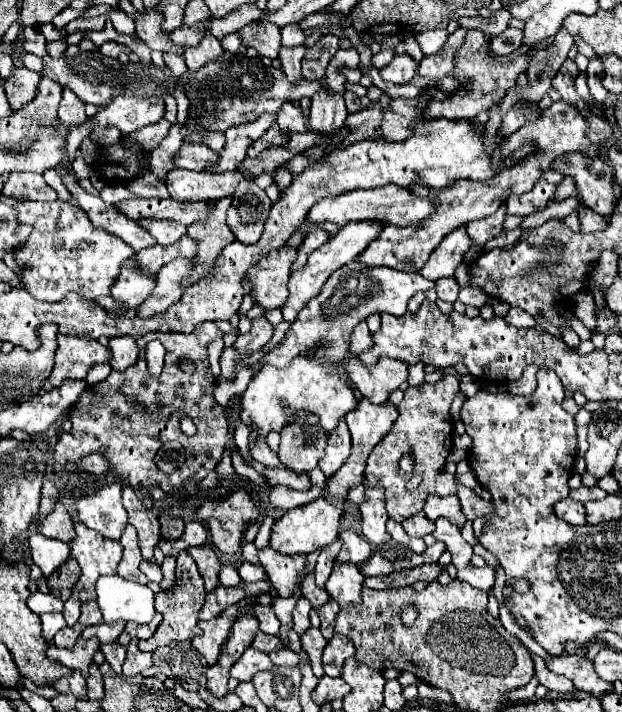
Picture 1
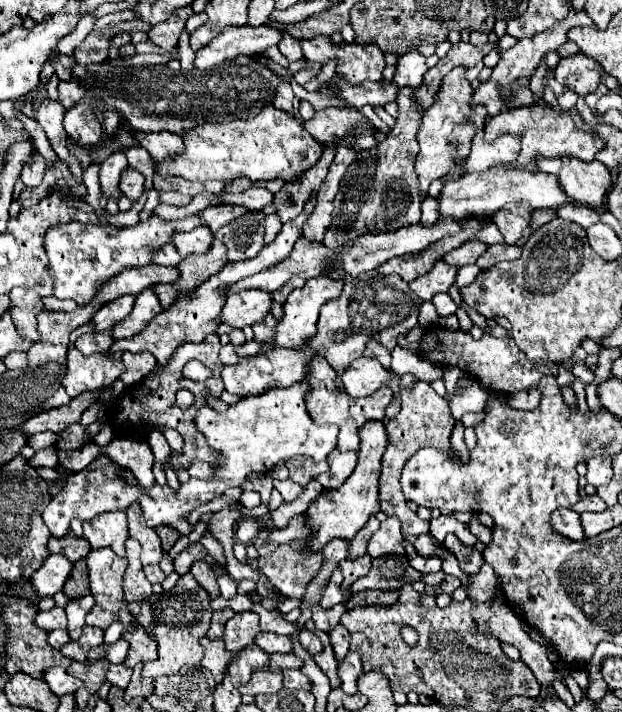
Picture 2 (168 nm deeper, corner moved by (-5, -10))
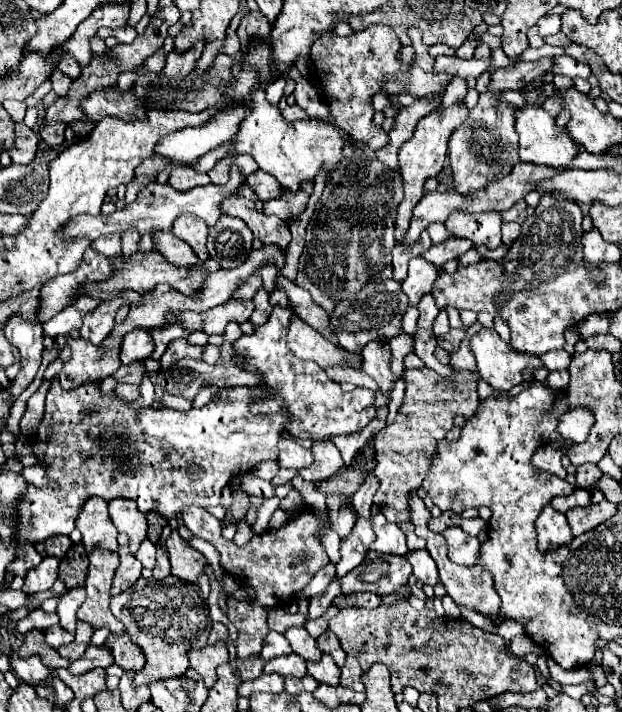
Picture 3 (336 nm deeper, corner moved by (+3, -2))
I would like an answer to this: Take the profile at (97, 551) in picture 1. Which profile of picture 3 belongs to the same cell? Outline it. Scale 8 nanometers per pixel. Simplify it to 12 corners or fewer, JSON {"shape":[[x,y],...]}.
{"shape":[[118,553],[88,555],[84,583],[88,599],[78,619],[92,629],[122,635],[124,625],[110,611],[110,585]]}

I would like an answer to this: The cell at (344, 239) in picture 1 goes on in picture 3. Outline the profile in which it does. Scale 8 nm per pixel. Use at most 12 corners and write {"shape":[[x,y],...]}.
{"shape":[[292,307],[234,343],[278,393],[252,415],[286,411],[296,439],[360,433],[374,391],[346,393],[284,343]]}

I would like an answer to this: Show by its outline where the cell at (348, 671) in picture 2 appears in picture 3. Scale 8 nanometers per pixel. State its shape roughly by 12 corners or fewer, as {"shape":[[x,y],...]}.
{"shape":[[352,657],[342,667],[340,685],[364,691],[360,663]]}

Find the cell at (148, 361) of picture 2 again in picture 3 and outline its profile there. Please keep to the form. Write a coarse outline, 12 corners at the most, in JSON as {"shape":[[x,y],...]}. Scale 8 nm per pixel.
{"shape":[[134,329],[124,337],[120,361],[150,357],[154,341],[148,329]]}

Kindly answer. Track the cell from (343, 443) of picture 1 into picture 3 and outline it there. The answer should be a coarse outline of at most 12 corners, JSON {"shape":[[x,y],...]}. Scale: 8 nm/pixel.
{"shape":[[330,441],[312,447],[314,463],[300,469],[306,481],[326,481],[344,465]]}

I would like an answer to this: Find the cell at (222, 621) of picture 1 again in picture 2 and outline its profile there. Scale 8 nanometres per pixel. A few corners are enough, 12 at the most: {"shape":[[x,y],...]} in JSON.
{"shape":[[206,639],[202,667],[220,683],[232,659],[222,639]]}

